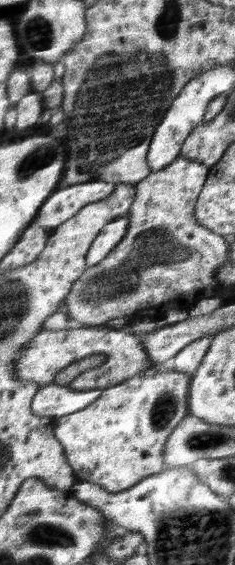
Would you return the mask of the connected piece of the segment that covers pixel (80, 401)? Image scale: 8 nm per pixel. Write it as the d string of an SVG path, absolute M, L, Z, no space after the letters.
M46 384L36 391L30 410L34 415L58 419L88 407L99 395L102 395L101 389L78 391L63 384Z

